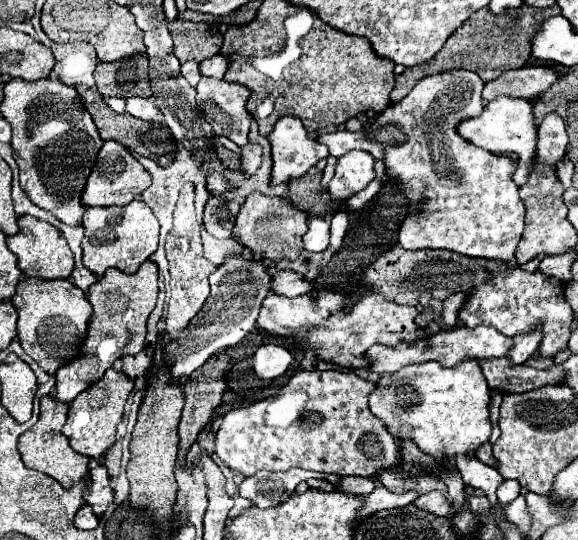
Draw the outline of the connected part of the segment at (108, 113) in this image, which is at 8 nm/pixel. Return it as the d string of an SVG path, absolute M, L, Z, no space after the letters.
M78 86L76 90L78 90L78 94L82 96L84 108L90 112L90 116L92 116L92 120L94 120L94 124L96 124L96 128L98 128L102 140L116 140L116 142L120 142L122 146L126 146L130 152L140 154L140 156L146 156L146 158L152 158L152 160L158 162L160 166L168 166L168 164L172 162L174 152L176 152L176 144L174 144L174 138L172 138L172 134L168 132L166 126L138 120L138 118L134 118L132 114L116 114L116 112L104 102L104 98L102 98L96 90L92 90L92 88Z

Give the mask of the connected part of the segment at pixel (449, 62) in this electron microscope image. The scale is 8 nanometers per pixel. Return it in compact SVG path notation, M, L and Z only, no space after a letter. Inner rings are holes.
M522 4L520 8L512 8L510 12L502 12L502 14L494 14L494 12L490 12L490 8L480 8L464 22L464 28L458 28L446 40L444 48L430 62L410 66L402 74L396 76L396 86L390 94L390 100L392 102L402 100L414 88L414 84L418 80L422 80L424 76L430 76L430 74L464 68L464 70L476 72L484 82L488 82L504 70L524 66L530 58L530 40L532 40L532 32L536 32L536 24L540 24L540 20L546 20L548 16L556 16L556 14L560 14L560 8L556 4L550 8L534 8L534 6Z

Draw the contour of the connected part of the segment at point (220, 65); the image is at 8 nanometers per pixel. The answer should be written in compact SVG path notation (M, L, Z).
M216 54L216 56L212 56L210 60L204 60L204 62L200 64L200 72L202 72L202 76L223 79L226 70L230 68L228 62L230 62L230 60L228 60L226 56L222 58L220 54Z

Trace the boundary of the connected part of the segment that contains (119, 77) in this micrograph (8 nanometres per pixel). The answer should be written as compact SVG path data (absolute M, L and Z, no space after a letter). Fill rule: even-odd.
M132 56L112 64L100 62L96 66L94 80L102 96L152 96L146 56Z

